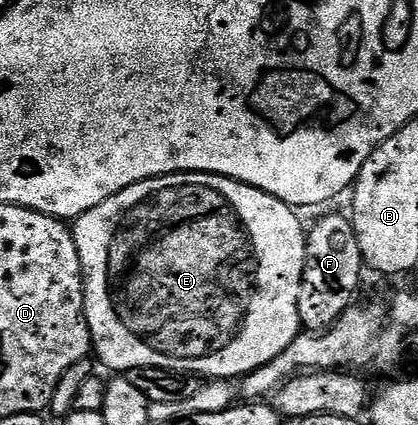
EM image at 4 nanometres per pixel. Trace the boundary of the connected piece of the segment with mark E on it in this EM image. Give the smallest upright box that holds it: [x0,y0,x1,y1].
[71,172,307,382]

